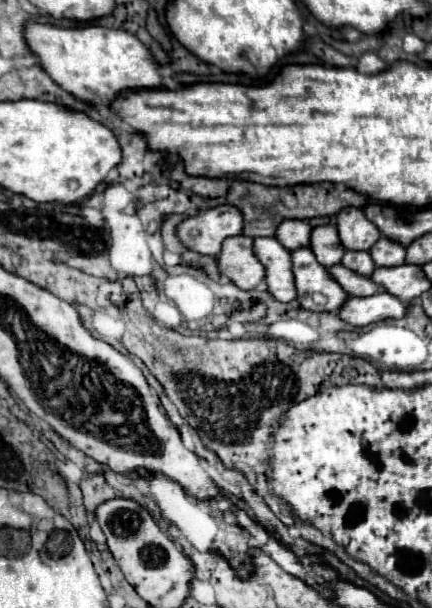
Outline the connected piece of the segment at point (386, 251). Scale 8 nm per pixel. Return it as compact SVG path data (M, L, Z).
M381 237L369 253L377 267L395 267L405 263L405 247L397 241L391 241L389 237Z

